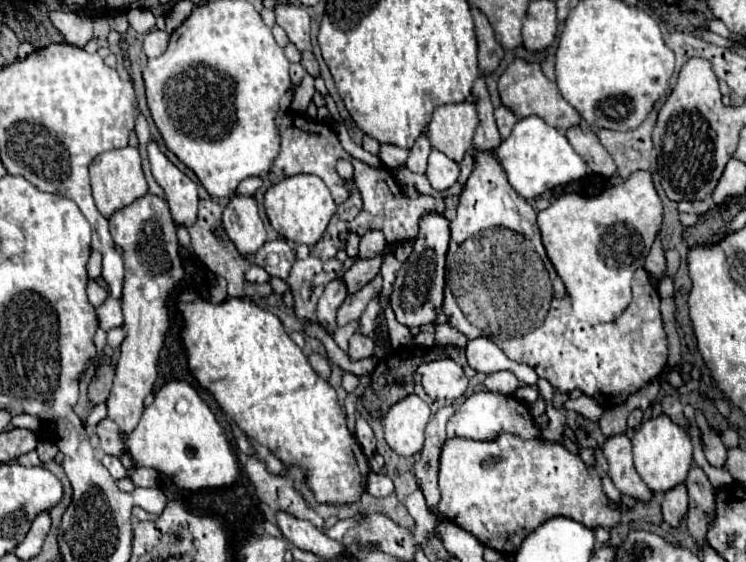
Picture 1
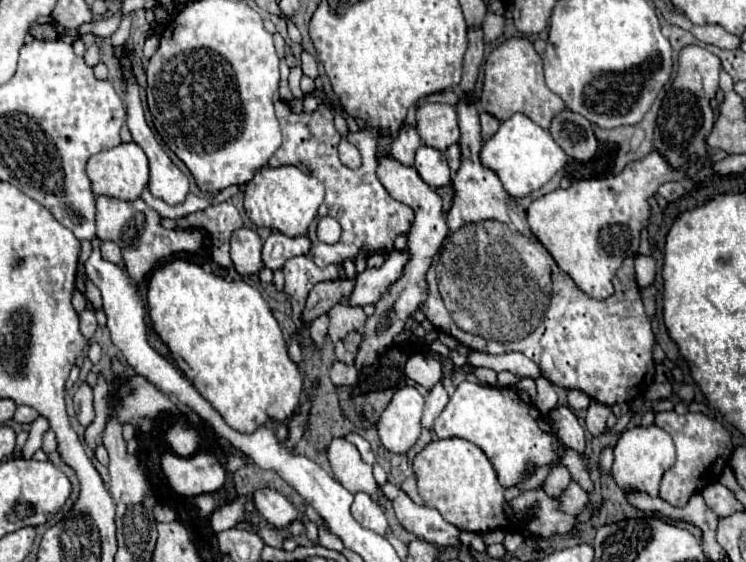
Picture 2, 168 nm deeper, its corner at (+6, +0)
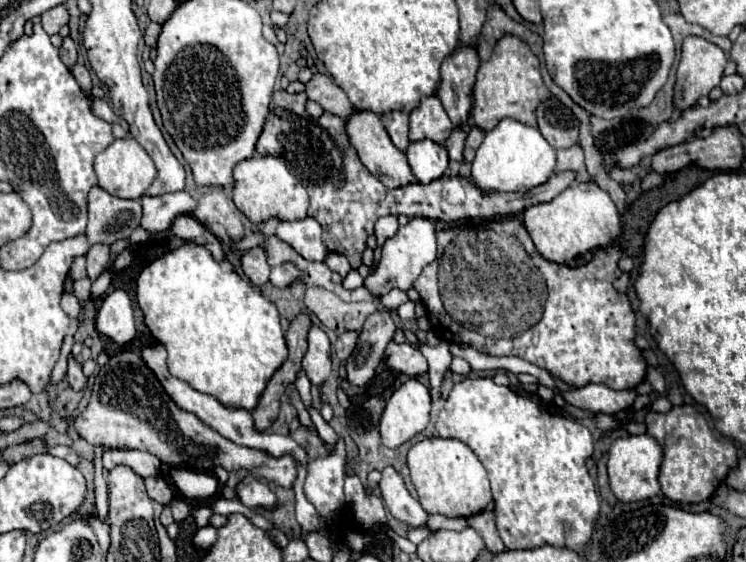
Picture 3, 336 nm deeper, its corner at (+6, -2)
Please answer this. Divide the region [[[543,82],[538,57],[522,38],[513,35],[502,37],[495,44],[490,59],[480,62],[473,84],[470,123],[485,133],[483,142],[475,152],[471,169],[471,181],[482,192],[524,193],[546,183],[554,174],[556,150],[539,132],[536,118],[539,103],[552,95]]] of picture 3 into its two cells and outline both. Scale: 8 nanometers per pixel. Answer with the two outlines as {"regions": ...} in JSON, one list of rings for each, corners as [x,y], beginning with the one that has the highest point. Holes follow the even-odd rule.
{"regions":[[[[513,35],[502,37],[495,44],[490,59],[480,62],[477,70],[473,84],[470,123],[484,133],[491,131],[505,118],[538,128],[536,109],[541,101],[552,95],[543,82],[540,62],[529,45],[522,38]]],[[[505,118],[485,133],[472,161],[471,181],[484,193],[524,193],[546,183],[554,174],[555,166],[556,150],[541,135],[539,128]]]]}

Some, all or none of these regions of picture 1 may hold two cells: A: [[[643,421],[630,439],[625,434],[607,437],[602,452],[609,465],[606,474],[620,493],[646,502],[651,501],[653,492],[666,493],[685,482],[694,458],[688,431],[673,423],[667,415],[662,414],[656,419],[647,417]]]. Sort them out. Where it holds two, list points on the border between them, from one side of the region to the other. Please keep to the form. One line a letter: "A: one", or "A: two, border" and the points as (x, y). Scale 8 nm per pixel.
A: two, border (630, 439), (633, 466), (652, 492)

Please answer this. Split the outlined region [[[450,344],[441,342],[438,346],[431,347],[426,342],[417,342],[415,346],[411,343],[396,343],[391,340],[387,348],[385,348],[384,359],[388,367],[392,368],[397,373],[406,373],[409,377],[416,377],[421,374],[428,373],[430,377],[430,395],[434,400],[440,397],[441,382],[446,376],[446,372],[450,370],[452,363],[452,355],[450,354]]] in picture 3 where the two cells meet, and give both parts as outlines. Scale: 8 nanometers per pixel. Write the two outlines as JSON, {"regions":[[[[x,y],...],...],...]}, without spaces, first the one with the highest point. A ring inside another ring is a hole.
{"regions":[[[[391,340],[385,348],[384,359],[388,367],[397,373],[416,377],[428,373],[428,364],[421,351],[411,343],[396,343]]],[[[417,342],[415,346],[421,351],[428,364],[428,377],[430,377],[430,395],[434,400],[440,397],[441,382],[450,370],[452,355],[450,344],[441,342],[438,346],[431,347],[426,342]]]]}

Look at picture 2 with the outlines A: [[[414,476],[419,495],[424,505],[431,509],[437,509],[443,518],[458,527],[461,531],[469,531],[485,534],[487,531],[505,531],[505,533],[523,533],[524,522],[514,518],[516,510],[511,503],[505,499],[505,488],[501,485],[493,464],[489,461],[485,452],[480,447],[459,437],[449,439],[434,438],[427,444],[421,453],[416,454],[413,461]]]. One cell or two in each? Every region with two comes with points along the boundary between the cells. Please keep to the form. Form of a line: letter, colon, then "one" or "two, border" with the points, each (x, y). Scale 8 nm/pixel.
A: one

